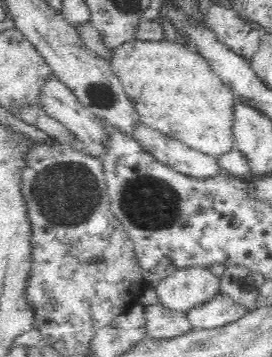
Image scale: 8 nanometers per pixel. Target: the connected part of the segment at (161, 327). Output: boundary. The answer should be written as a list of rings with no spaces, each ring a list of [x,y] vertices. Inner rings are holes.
[[[162,303],[150,304],[143,308],[146,328],[150,337],[161,339],[175,337],[193,329],[186,313],[170,310]]]

